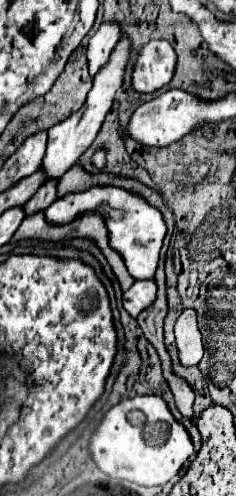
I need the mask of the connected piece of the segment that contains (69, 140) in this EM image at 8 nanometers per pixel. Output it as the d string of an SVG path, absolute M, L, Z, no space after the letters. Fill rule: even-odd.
M124 37L114 47L114 51L110 55L110 61L94 77L94 87L90 89L88 99L82 105L82 109L48 131L48 147L46 147L46 155L44 155L44 161L42 161L42 171L46 171L46 181L60 179L78 161L78 157L92 145L92 141L96 139L96 133L100 131L100 125L104 123L104 117L108 115L108 111L114 103L114 95L122 87L122 77L124 77L124 69L128 65L128 57L130 57L130 41L128 41L128 37Z

